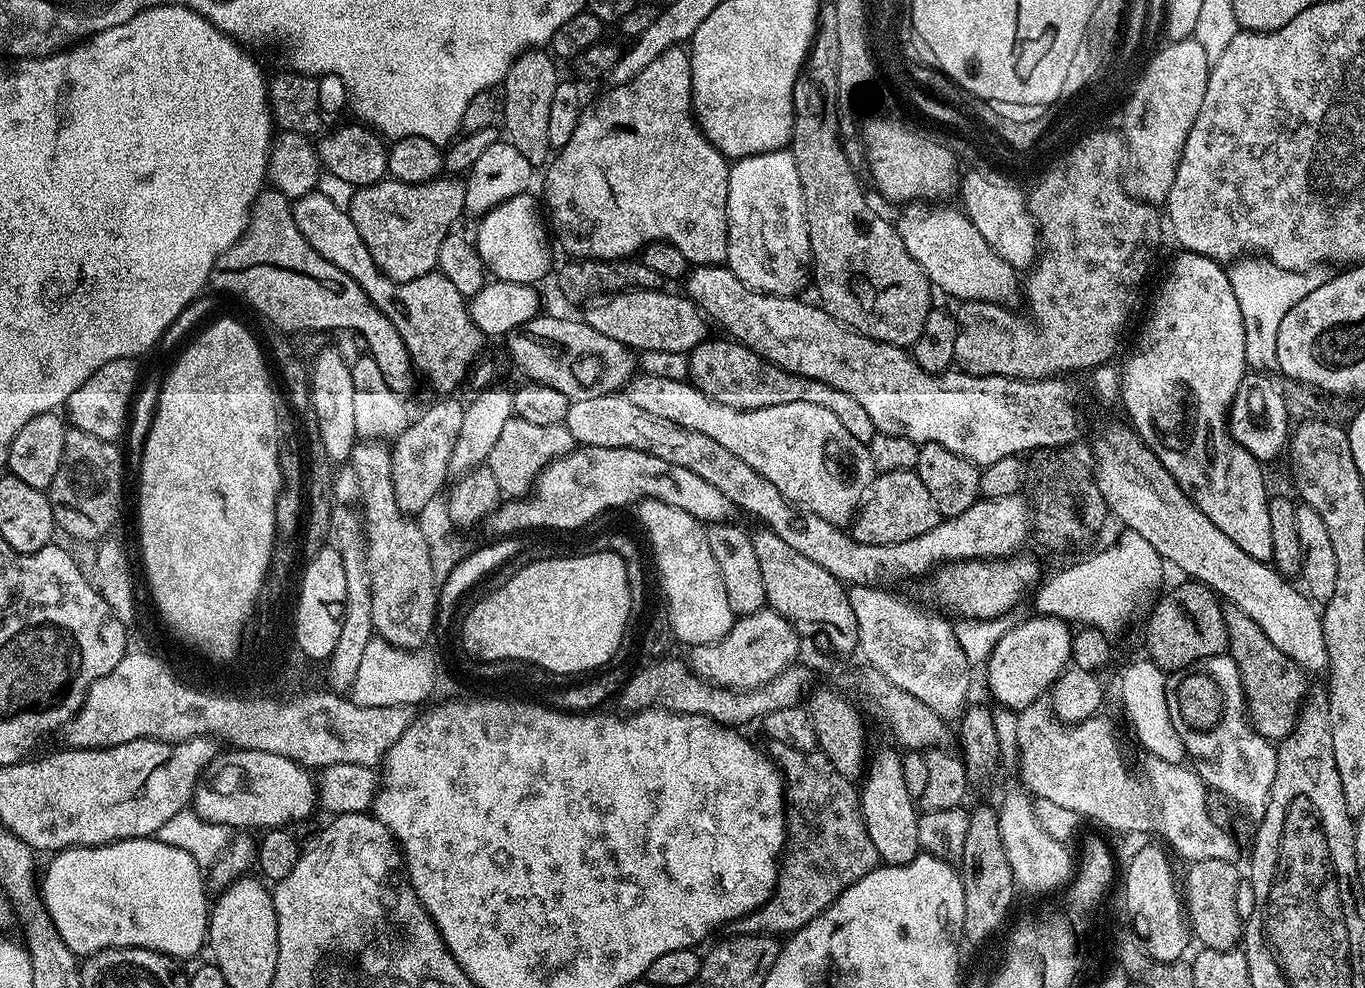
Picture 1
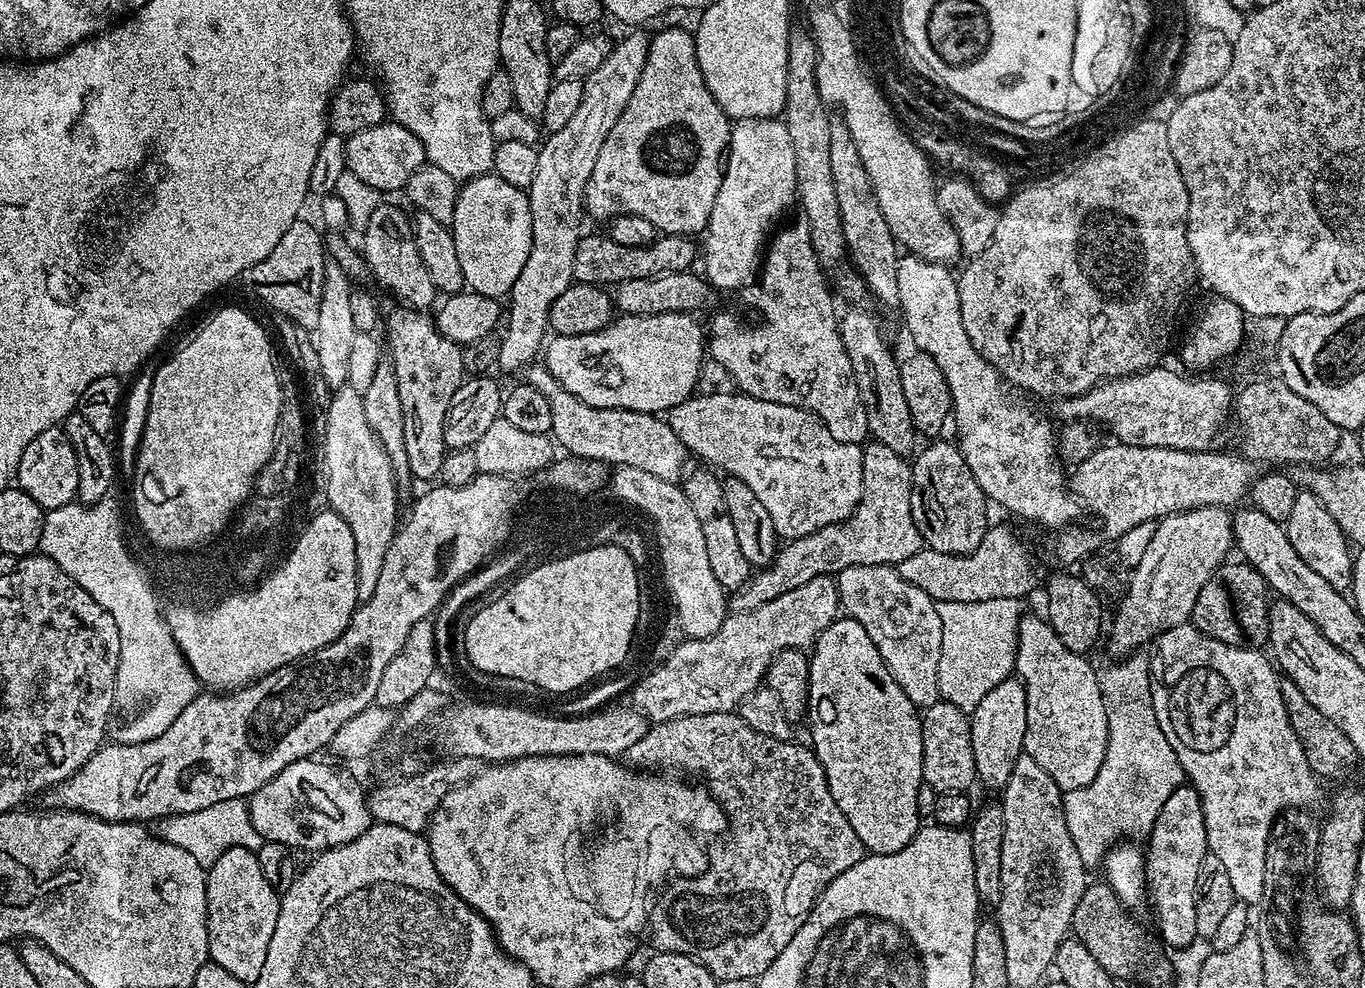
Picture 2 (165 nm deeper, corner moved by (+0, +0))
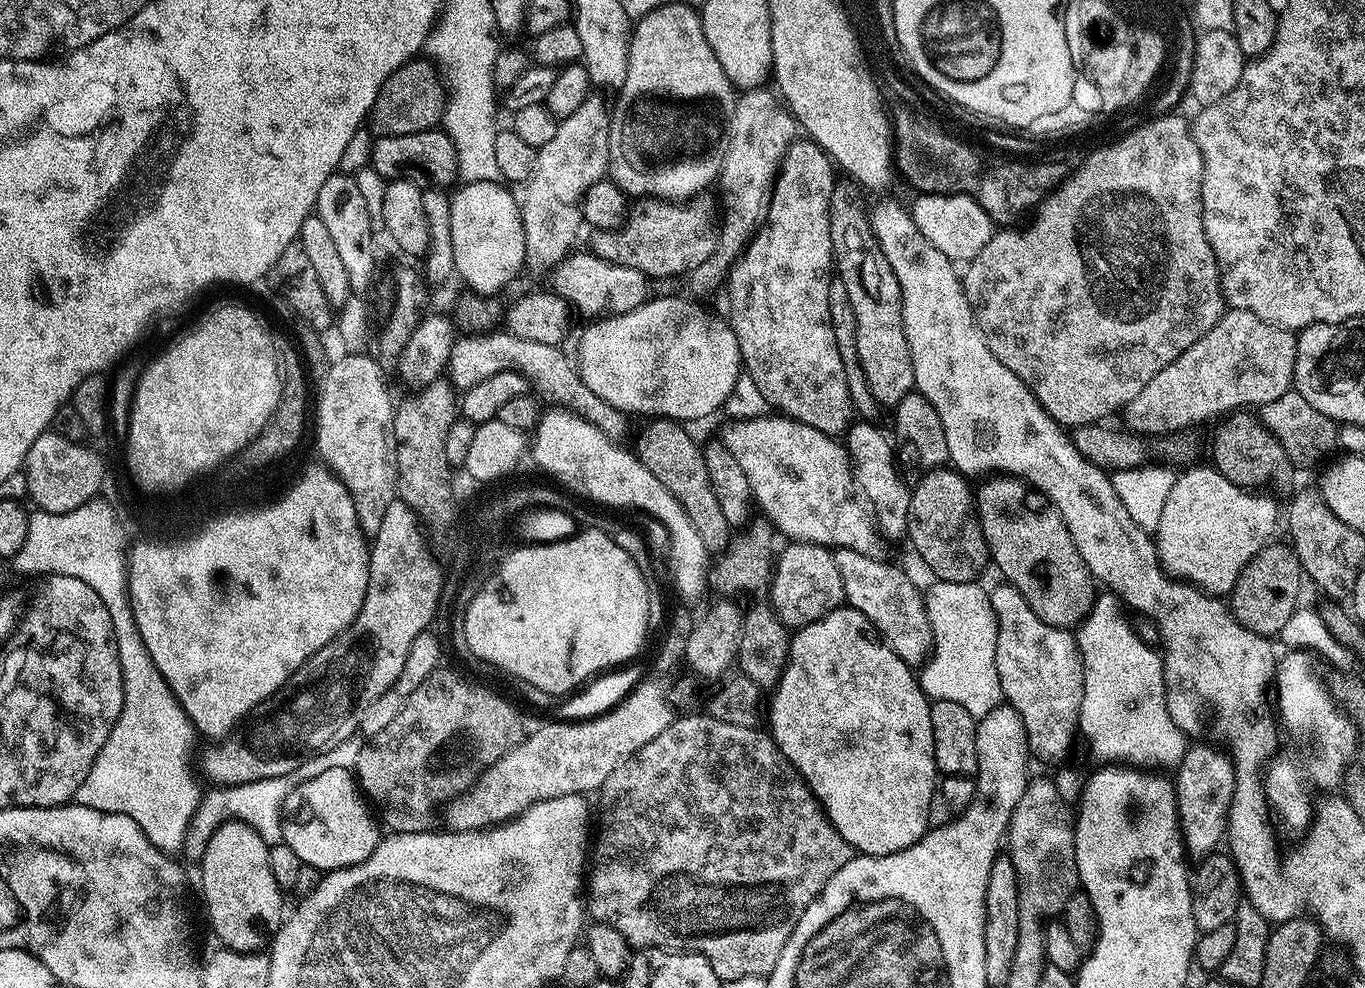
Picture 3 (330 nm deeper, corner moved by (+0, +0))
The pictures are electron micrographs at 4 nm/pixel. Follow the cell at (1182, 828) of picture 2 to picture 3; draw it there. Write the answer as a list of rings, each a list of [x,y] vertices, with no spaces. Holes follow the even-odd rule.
[[[1189,743],[1175,772],[1176,805],[1184,842],[1193,857],[1203,858],[1221,847],[1220,842],[1222,844],[1228,831],[1228,815],[1236,789],[1236,766],[1225,749],[1223,752],[1212,744]]]

